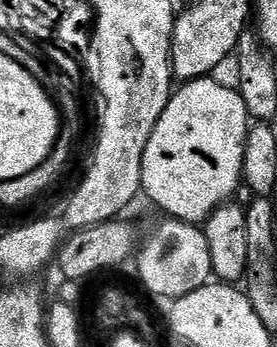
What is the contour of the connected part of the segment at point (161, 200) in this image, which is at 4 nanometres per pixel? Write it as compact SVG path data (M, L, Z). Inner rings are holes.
M203 78L179 88L148 138L142 159L142 192L167 217L198 226L243 183L244 146L252 121L237 87Z

